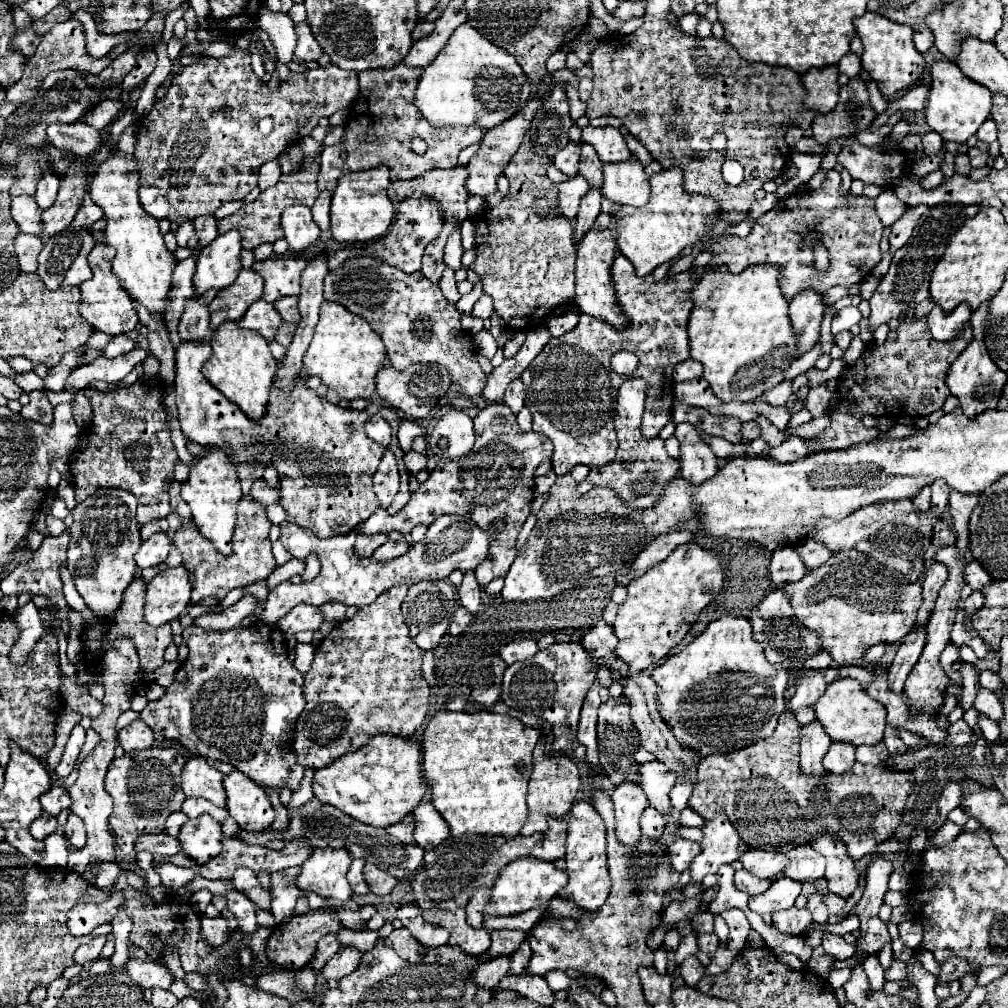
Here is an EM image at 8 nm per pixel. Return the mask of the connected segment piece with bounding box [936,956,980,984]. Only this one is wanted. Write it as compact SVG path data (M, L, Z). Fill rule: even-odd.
M952 956L952 958L948 958L948 960L944 960L944 962L940 964L940 974L938 974L936 982L938 982L938 984L948 984L948 982L952 982L952 980L962 978L962 976L968 974L968 972L978 974L980 968L974 968L974 966L970 966L966 960Z

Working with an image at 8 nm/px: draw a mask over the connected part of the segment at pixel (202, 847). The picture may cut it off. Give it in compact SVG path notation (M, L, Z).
M208 814L188 820L178 834L182 854L192 858L196 864L206 864L220 852L220 838L222 830L216 820Z

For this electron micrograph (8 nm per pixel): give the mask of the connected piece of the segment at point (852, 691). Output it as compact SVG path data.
M844 678L844 680L834 680L828 684L826 692L820 696L820 700L814 706L816 718L824 726L826 734L836 740L836 742L850 742L854 746L860 744L878 744L882 742L884 728L886 728L886 712L884 706L876 700L872 700L864 688L858 684L858 680Z

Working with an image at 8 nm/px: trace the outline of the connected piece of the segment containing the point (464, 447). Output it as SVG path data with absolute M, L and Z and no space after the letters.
M452 408L432 428L428 440L428 452L438 458L458 460L474 446L474 424L472 418L458 408Z

